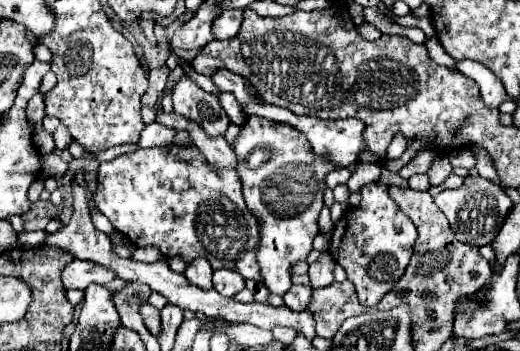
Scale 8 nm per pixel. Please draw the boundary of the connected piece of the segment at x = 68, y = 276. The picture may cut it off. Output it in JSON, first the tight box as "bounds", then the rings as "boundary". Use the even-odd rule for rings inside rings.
{"bounds":[62,260,116,290],"boundary":[[[72,260],[64,270],[62,270],[62,284],[66,288],[78,288],[84,290],[88,284],[108,284],[114,280],[116,274],[100,264],[84,262],[84,260]]]}

